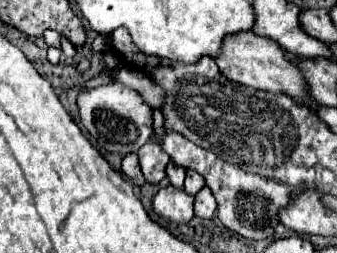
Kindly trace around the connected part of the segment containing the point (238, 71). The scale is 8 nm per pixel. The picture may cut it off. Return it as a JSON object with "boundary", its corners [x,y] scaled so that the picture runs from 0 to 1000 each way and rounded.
{"boundary":[[[742,126],[682,134],[682,150],[671,150],[671,166],[659,166],[659,213],[647,213],[647,269],[688,324],[712,324],[712,332],[730,332],[730,340],[748,340],[766,356],[813,364],[813,372],[831,372],[831,364],[861,372],[890,411],[914,411],[914,395],[920,395],[914,340],[908,340],[890,277],[866,245],[849,237],[825,166],[813,166],[801,150],[760,142]]]}

